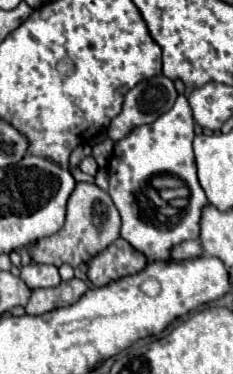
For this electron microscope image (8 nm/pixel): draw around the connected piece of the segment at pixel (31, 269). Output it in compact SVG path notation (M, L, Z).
M30 262L30 264L22 266L20 278L32 290L36 290L36 288L52 288L52 286L60 284L60 274L58 274L56 266L36 264L36 262Z

